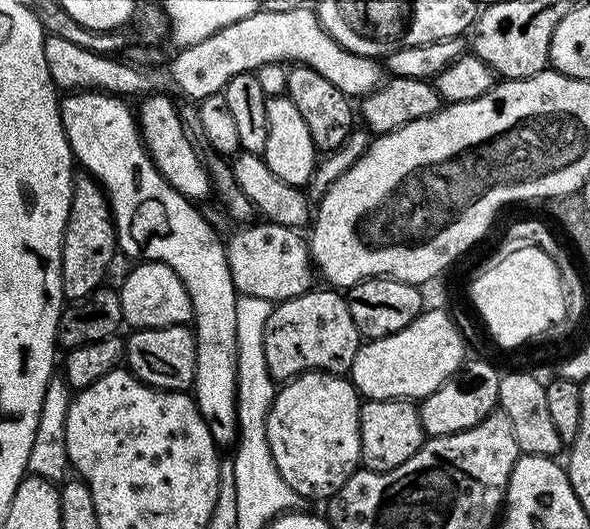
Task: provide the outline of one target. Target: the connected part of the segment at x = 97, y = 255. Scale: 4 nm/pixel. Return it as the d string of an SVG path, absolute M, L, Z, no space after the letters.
M91 176L77 177L72 184L72 203L62 240L62 288L68 300L85 298L105 285L106 266L118 251L112 207L103 186Z

